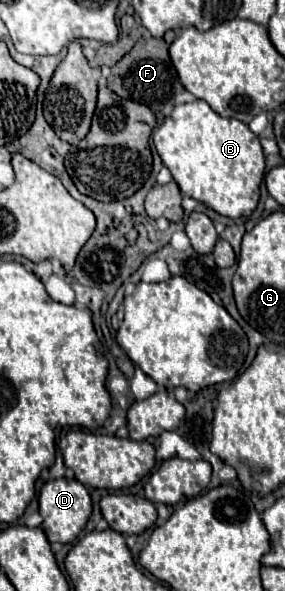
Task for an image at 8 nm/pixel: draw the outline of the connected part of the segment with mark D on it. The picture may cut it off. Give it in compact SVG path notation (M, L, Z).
M56 478L50 480L42 486L40 490L40 516L44 518L42 522L42 530L48 538L48 542L60 542L60 544L68 544L72 540L76 540L76 536L82 532L82 528L86 526L90 514L92 514L92 500L88 490L76 480L66 480L66 478Z

